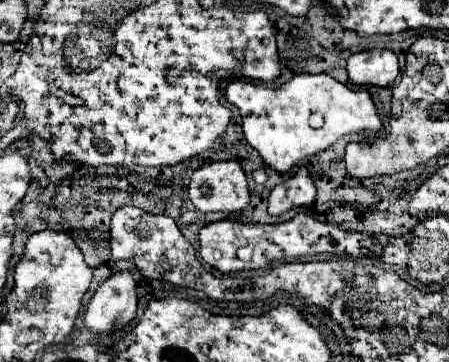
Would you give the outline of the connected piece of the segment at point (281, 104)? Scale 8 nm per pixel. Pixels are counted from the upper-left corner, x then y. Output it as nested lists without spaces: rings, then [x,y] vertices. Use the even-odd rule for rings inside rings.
[[[299,74],[277,88],[231,82],[225,90],[225,98],[239,108],[247,142],[261,154],[265,164],[279,174],[285,174],[305,158],[327,150],[345,134],[381,130],[381,118],[371,94],[367,90],[351,90],[329,74]],[[315,112],[323,116],[321,128],[309,124],[309,118]]]

